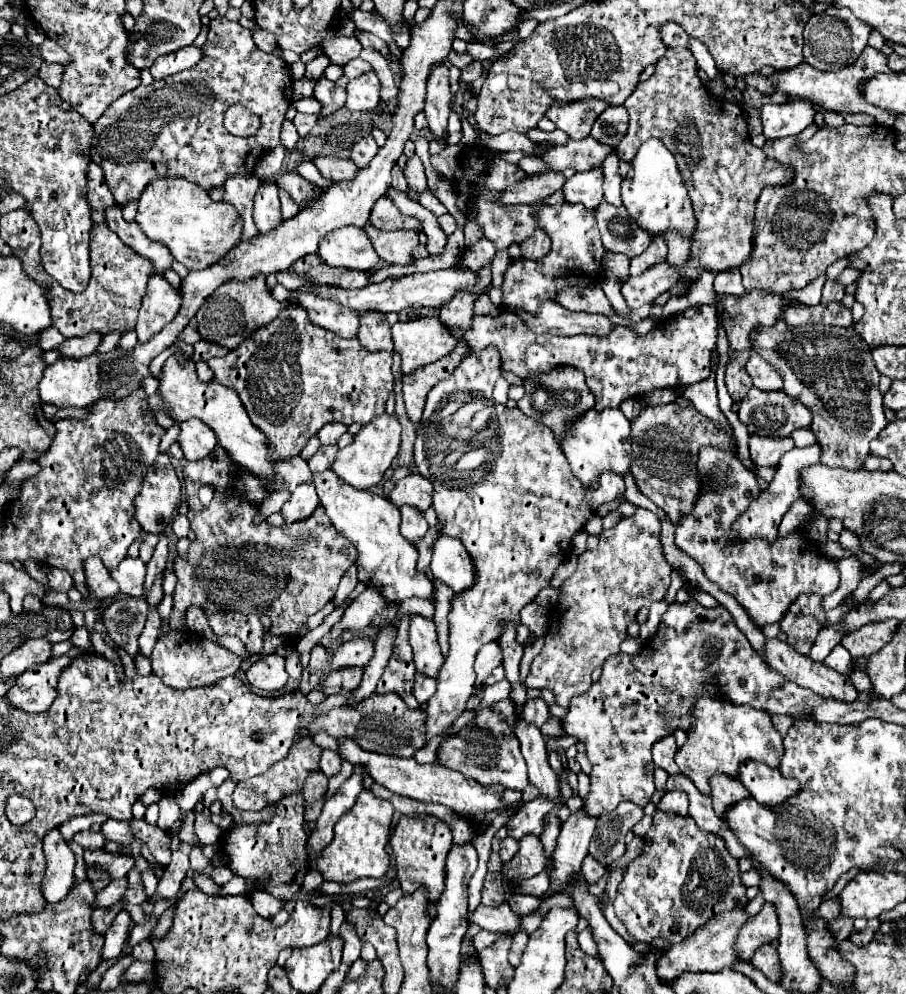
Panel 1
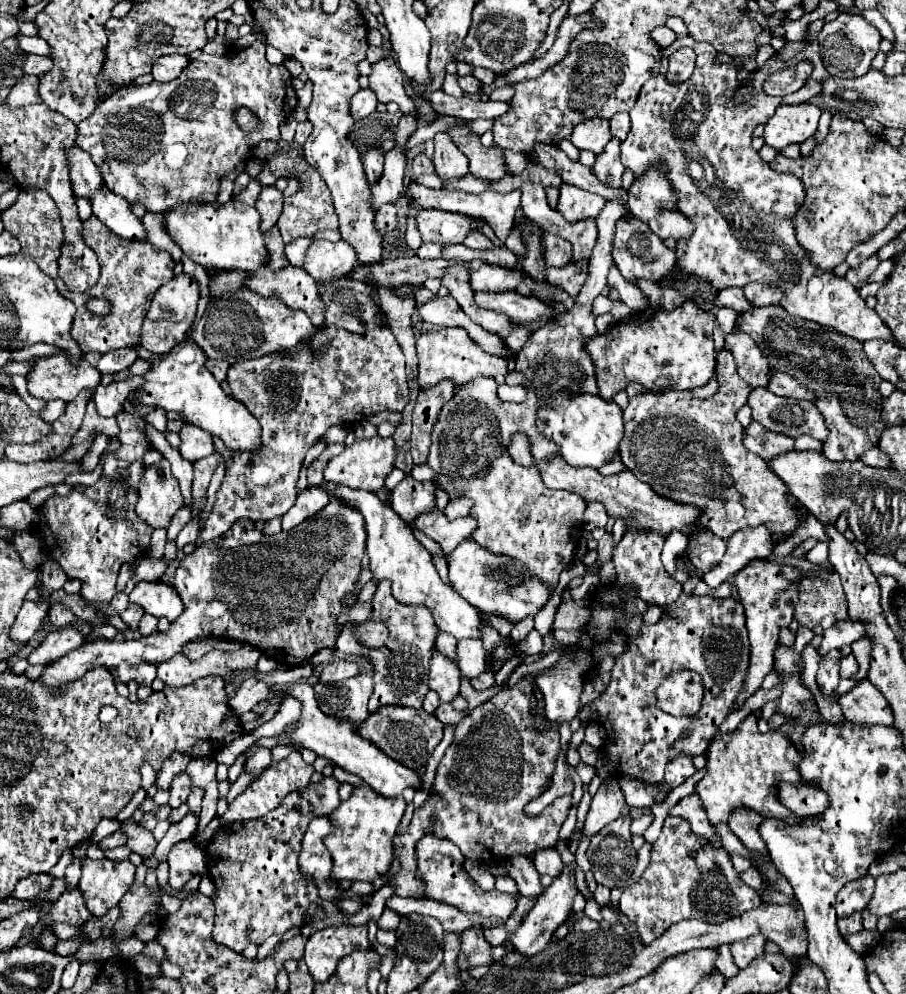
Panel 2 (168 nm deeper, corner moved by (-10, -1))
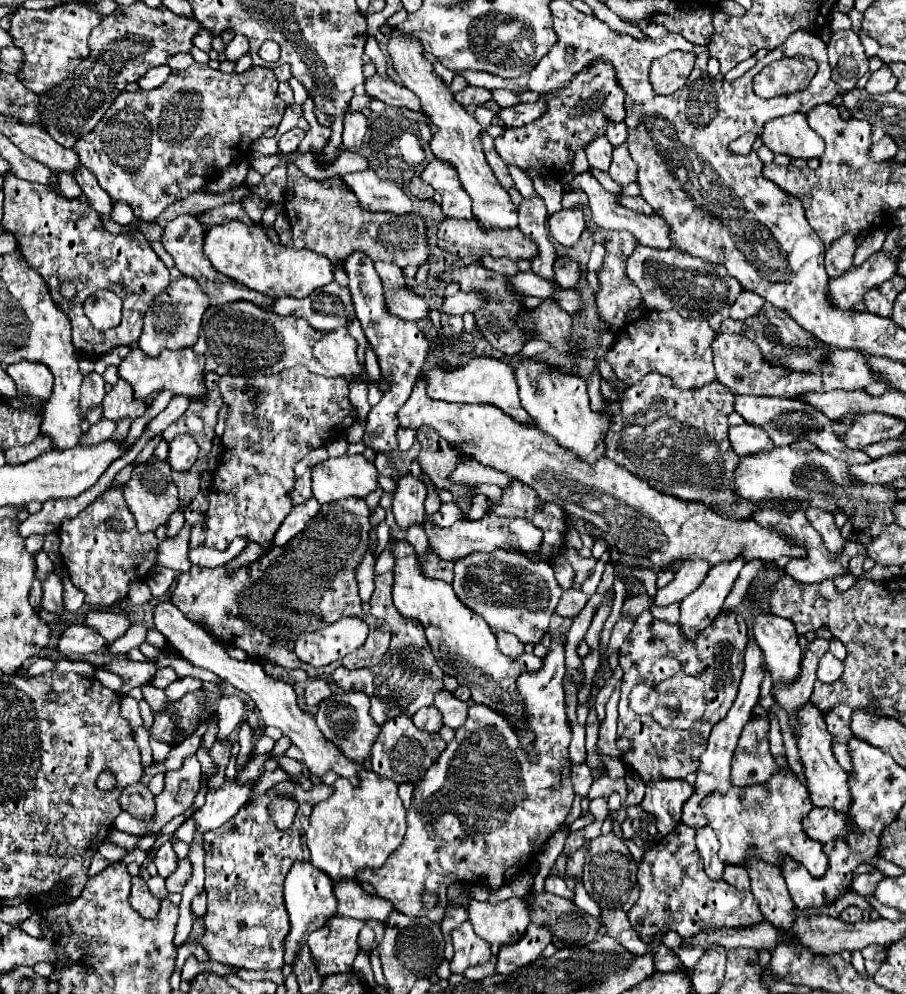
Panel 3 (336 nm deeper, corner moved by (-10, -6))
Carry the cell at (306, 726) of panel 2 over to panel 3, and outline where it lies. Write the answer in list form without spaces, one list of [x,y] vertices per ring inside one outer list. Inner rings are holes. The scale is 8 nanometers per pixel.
[[[169,599],[165,601],[159,601],[155,605],[155,615],[153,615],[153,621],[155,621],[155,627],[167,637],[167,641],[187,659],[191,661],[195,667],[203,667],[203,669],[209,669],[213,673],[217,673],[223,681],[235,685],[237,689],[245,691],[249,695],[249,699],[257,705],[259,709],[259,715],[263,719],[265,725],[273,725],[277,729],[283,731],[285,737],[291,739],[291,743],[295,747],[301,749],[303,757],[305,757],[305,763],[307,763],[307,769],[313,773],[313,775],[325,775],[329,771],[335,771],[337,775],[341,777],[347,777],[353,785],[355,783],[361,783],[359,781],[359,771],[367,769],[365,763],[355,763],[351,759],[347,759],[343,755],[343,751],[329,739],[323,737],[323,733],[319,731],[317,723],[315,723],[315,717],[309,713],[309,711],[303,711],[297,703],[297,693],[293,689],[291,683],[287,681],[281,681],[281,679],[273,679],[269,677],[261,663],[253,661],[253,659],[247,659],[247,661],[235,661],[227,655],[227,651],[215,641],[211,639],[211,635],[207,631],[203,631],[199,625],[195,625],[193,621],[189,621],[185,617],[185,613],[181,613]]]

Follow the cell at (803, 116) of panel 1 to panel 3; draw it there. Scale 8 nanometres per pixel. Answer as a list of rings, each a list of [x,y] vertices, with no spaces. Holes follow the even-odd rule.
[[[805,113],[771,119],[761,133],[761,141],[775,155],[785,153],[791,157],[811,159],[821,157],[823,153],[823,139],[809,127]]]

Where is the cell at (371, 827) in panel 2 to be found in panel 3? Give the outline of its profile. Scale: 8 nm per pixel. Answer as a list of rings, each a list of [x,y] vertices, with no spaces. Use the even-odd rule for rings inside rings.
[[[363,771],[361,775],[359,787],[339,777],[333,785],[335,793],[327,801],[317,803],[311,813],[311,825],[307,829],[311,863],[331,875],[333,881],[355,879],[363,869],[381,867],[401,845],[407,831],[405,807],[397,793],[397,785],[373,771]]]

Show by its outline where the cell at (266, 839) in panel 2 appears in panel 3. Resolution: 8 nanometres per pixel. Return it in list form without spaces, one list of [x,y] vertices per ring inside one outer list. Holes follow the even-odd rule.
[[[274,792],[263,799],[253,799],[223,827],[203,835],[207,935],[201,945],[213,961],[243,969],[279,969],[285,963],[285,937],[291,923],[283,903],[283,881],[295,861],[309,859],[305,843],[309,813],[303,812],[304,802],[297,801],[295,819],[289,829],[277,829],[269,815],[265,823],[247,817],[247,813],[269,813],[267,805],[279,794],[286,793]]]

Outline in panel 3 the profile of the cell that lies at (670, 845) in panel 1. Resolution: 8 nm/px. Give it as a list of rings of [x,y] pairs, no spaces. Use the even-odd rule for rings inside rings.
[[[679,823],[673,833],[645,851],[637,871],[639,899],[627,917],[639,935],[655,935],[661,929],[677,931],[681,937],[697,935],[705,927],[747,927],[763,919],[749,891],[739,891],[725,879],[709,879],[695,845],[695,829]]]

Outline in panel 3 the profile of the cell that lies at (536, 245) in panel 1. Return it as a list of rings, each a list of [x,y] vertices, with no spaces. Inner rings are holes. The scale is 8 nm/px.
[[[559,257],[555,261],[555,279],[561,287],[575,287],[579,281],[579,265],[575,259],[569,257]]]

